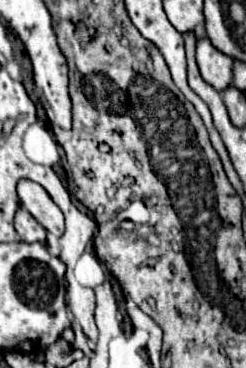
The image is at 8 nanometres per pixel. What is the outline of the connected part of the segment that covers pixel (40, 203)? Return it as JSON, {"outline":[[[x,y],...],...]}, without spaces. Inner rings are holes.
{"outline":[[[22,179],[18,183],[18,197],[22,207],[30,211],[30,215],[54,237],[64,235],[64,215],[58,205],[50,199],[50,195],[34,181]]]}

